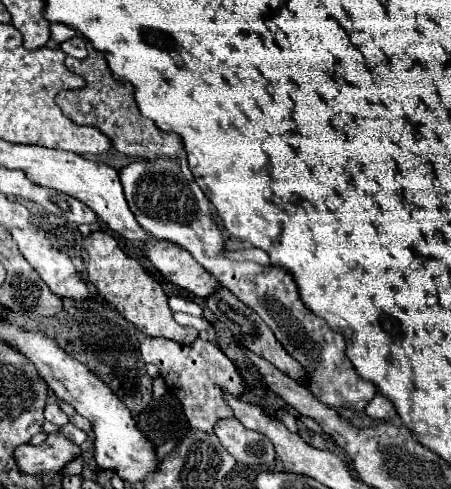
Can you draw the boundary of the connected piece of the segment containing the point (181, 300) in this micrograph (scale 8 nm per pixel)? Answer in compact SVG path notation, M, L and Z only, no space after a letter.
M171 296L169 298L169 307L174 312L186 312L186 314L192 314L192 316L202 316L202 308L196 302L192 302L192 300L183 296Z

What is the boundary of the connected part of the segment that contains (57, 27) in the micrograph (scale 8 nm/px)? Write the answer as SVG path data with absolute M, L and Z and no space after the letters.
M52 24L52 26L50 26L50 38L56 40L58 44L62 44L62 42L74 38L74 36L76 36L76 32L74 32L72 28L64 26L64 24Z

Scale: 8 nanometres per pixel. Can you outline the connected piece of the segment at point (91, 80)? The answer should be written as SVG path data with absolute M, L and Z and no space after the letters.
M90 48L84 60L76 60L66 56L66 66L86 80L86 86L80 90L64 90L56 96L56 104L62 114L70 118L74 124L96 126L102 134L106 134L112 146L126 156L140 158L176 158L182 150L182 138L174 132L162 132L150 118L144 118L134 102L134 86L130 82L120 82L112 76L104 54Z

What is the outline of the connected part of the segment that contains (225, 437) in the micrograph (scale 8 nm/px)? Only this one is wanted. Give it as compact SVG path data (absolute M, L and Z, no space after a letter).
M236 418L220 420L214 426L214 434L220 438L220 444L238 462L264 466L276 458L276 450L272 442L264 434L244 428Z

